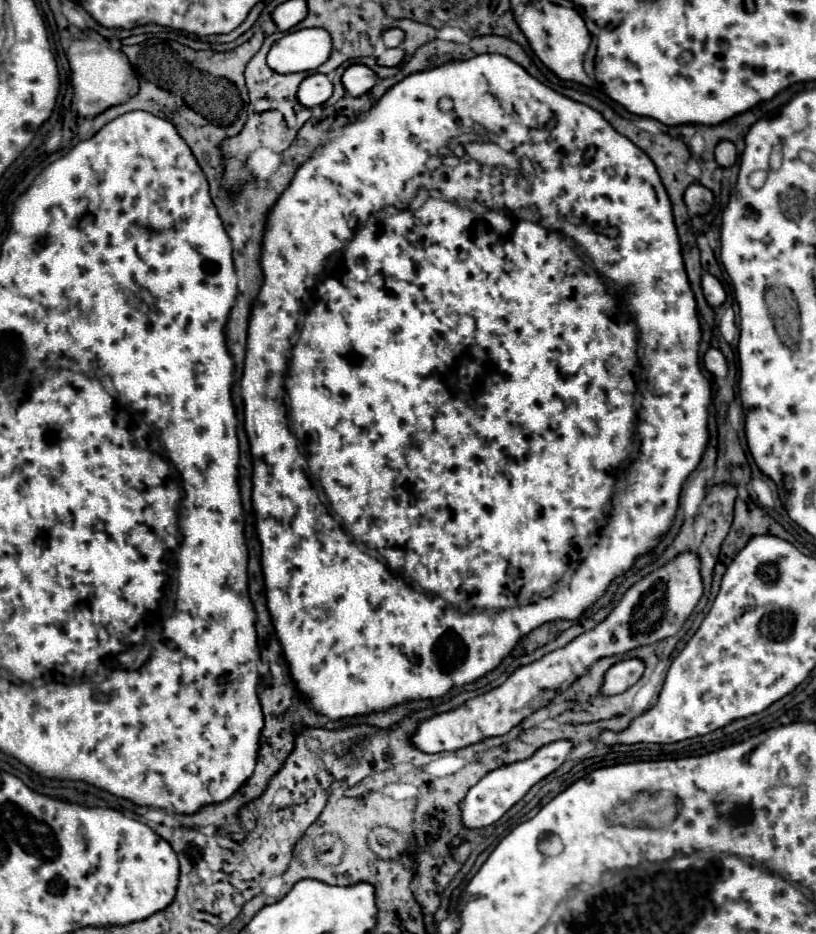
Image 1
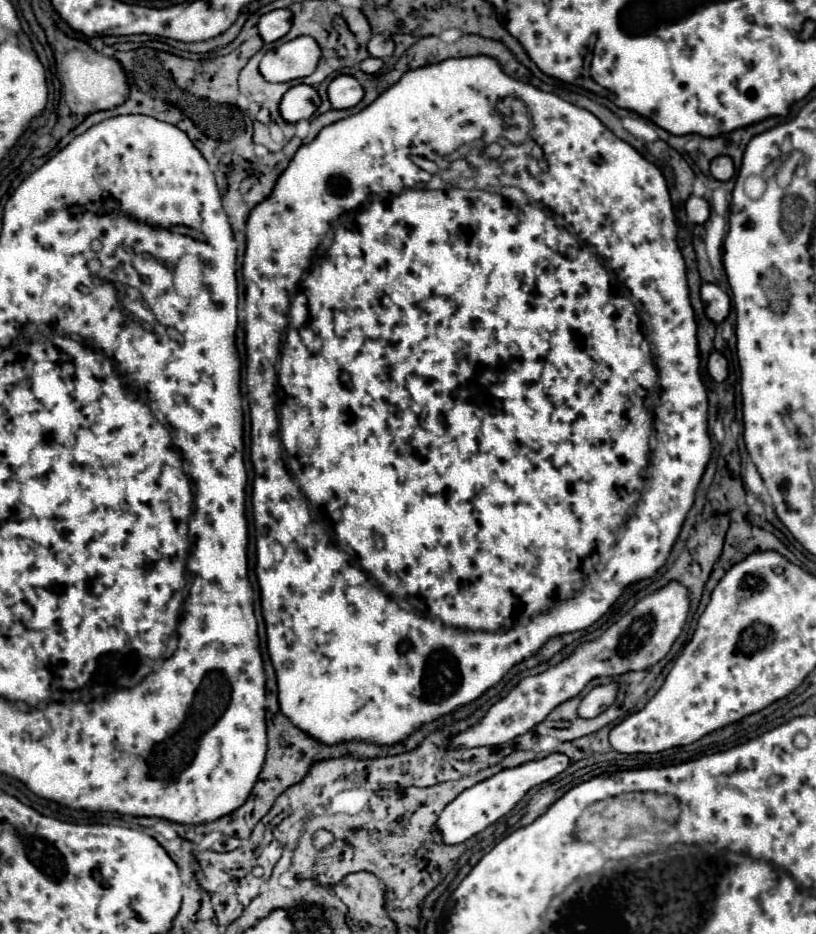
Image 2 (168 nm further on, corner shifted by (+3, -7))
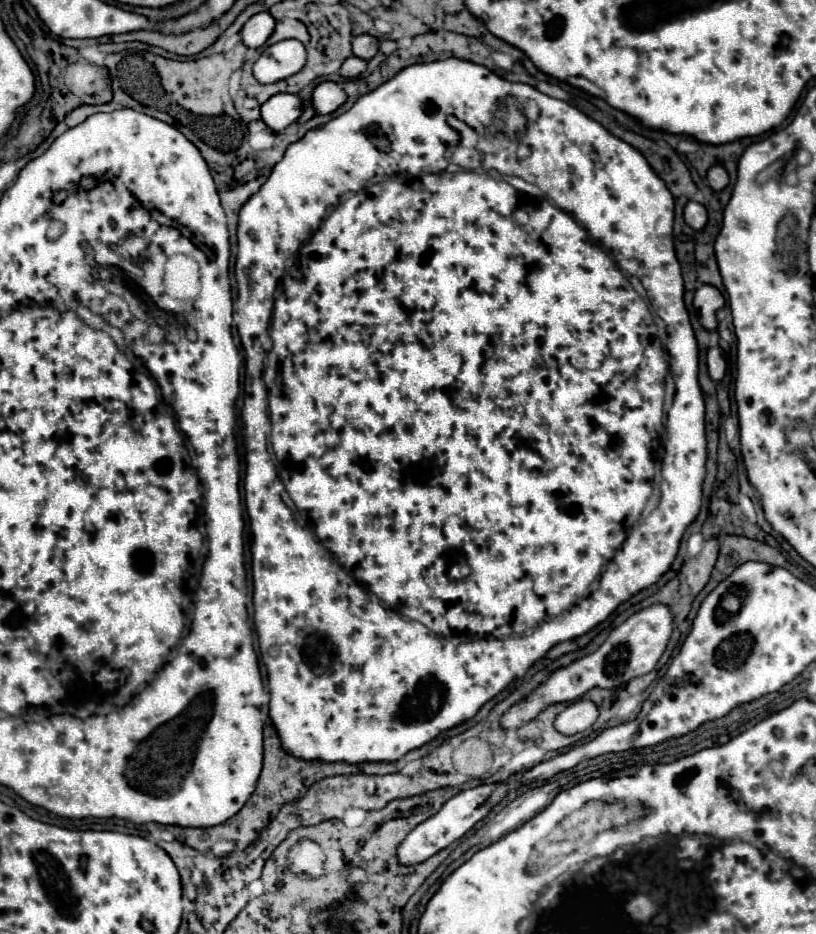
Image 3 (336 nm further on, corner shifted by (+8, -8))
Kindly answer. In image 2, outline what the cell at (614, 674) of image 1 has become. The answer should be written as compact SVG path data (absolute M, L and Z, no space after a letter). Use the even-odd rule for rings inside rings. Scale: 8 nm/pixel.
M615 683L599 685L587 697L583 697L583 701L577 707L577 715L581 715L583 719L593 719L593 717L601 715L609 705L613 705L615 697L617 697L617 685Z

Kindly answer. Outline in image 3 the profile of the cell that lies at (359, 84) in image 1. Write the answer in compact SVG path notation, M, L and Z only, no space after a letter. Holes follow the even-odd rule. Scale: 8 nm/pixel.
M322 82L316 86L312 94L312 102L316 112L320 114L332 114L336 108L340 108L346 102L346 92L336 82Z

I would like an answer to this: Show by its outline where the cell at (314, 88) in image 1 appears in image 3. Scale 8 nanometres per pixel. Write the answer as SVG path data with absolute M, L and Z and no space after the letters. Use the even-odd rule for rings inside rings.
M276 94L262 104L262 120L272 132L280 132L294 124L302 114L302 100L296 94Z

